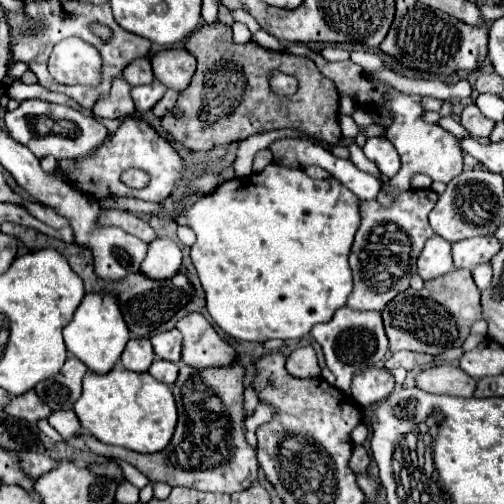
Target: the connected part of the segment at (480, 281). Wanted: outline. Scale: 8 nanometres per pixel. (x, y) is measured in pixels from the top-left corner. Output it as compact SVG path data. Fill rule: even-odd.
M488 262L484 264L478 264L474 270L472 270L472 276L474 276L474 282L480 290L484 290L488 284L490 284L490 278L492 278L492 266Z

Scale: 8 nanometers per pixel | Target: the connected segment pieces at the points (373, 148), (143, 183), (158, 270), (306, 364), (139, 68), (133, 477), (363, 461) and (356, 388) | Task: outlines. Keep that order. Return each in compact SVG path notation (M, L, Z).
M384 136L366 138L366 144L362 150L364 150L366 158L372 160L380 168L384 178L394 178L398 174L400 156L388 138L384 138Z
M132 168L122 173L121 180L128 187L142 189L148 185L150 177L146 172Z
M158 238L148 248L148 256L144 258L142 272L152 278L166 280L166 276L174 276L180 270L180 262L182 262L182 254L176 242L172 242L170 238Z
M311 345L294 350L286 360L287 371L298 378L319 376L321 368L315 350Z
M136 58L132 60L122 74L130 86L140 86L140 84L150 84L154 80L152 68L150 68L150 60L148 58Z
M116 460L116 464L122 468L122 474L126 476L126 480L128 480L130 484L134 484L136 488L144 488L146 484L150 484L150 480L148 480L148 478L142 478L142 476L140 476L140 472L138 472L136 468L132 468L130 464L120 462L120 460Z
M354 446L352 458L350 458L350 468L354 472L362 472L362 470L368 470L368 464L370 464L370 458L368 458L364 446Z
M368 368L352 378L352 398L360 406L372 406L394 390L394 376L386 368Z

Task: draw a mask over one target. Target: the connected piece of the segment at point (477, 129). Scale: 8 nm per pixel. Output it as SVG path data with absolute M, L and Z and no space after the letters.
M474 104L466 106L460 114L460 124L468 130L468 134L472 138L482 138L482 136L490 136L492 128L494 128L494 120L488 120Z

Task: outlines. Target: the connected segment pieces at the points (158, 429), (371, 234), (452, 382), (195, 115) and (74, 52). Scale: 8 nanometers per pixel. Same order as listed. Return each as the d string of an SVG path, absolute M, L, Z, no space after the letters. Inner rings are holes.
M120 362L108 374L86 374L84 388L76 400L74 412L80 424L100 442L122 446L134 452L152 454L168 446L174 434L178 412L172 392L164 382L158 382L148 372L126 370Z
M406 190L406 192L400 192L396 196L396 202L392 206L388 206L388 208L384 208L378 200L360 200L360 218L362 218L362 222L360 222L360 228L356 232L356 238L354 238L354 244L352 244L352 250L350 250L350 268L352 268L352 278L354 278L354 290L348 296L348 306L350 308L354 308L354 310L382 310L396 294L404 292L410 286L410 276L416 272L416 260L418 260L418 256L420 256L426 240L434 234L434 230L428 224L428 214L434 208L436 200L438 200L438 194L434 190Z
M452 364L432 366L418 374L416 386L430 394L450 394L470 398L476 390L476 380Z
M222 22L202 24L184 46L196 56L198 68L190 86L180 92L176 106L164 114L162 126L186 148L210 150L220 144L238 142L252 134L278 128L302 130L328 146L340 142L338 92L328 78L320 76L320 70L310 58L272 52L260 48L252 40L236 44L232 40L230 26ZM272 68L280 68L283 73L298 78L300 86L296 96L280 98L268 88L268 72ZM228 104L234 104L232 110L222 110Z
M66 38L54 46L48 60L48 72L60 84L88 84L100 82L102 60L94 46L80 38Z

